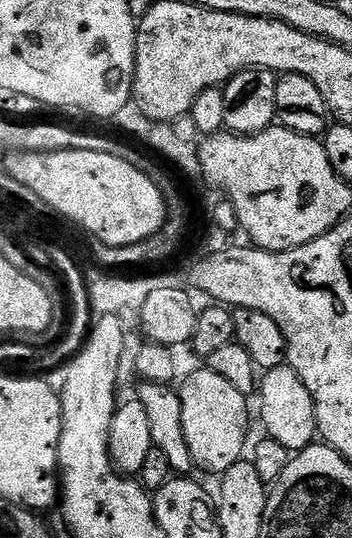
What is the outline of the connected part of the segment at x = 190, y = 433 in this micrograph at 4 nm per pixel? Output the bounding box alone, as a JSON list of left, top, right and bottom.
[178,369,248,471]

